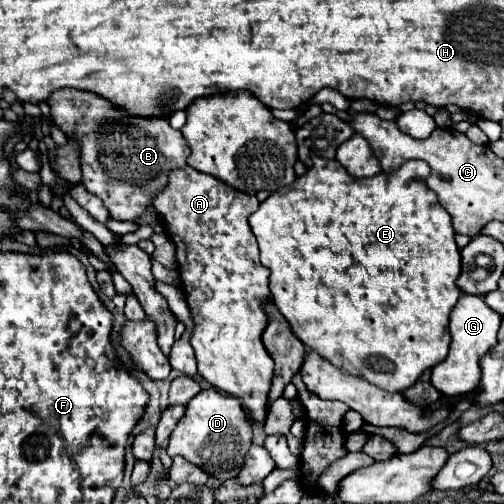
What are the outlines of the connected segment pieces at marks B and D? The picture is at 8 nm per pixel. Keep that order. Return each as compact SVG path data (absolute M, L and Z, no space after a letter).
M59 89L47 103L53 123L81 143L83 185L103 199L113 219L135 221L167 185L169 171L187 165L189 145L165 119L131 117L99 95L79 89Z
M207 389L187 403L185 417L177 423L175 431L169 437L167 455L183 457L185 461L201 467L211 477L227 481L241 471L251 439L253 439L253 431L251 431L249 415L245 409L241 409L237 397L225 395L215 389Z

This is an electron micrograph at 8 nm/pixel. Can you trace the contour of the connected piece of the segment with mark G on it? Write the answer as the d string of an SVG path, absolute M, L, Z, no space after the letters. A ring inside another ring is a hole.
M467 293L459 297L449 317L449 331L451 331L449 355L445 357L445 361L435 365L431 371L431 385L439 393L443 393L445 397L459 397L477 387L479 377L481 377L479 359L497 343L497 331L499 331L501 319L503 319L501 315L493 313L485 305L483 297L473 297Z

